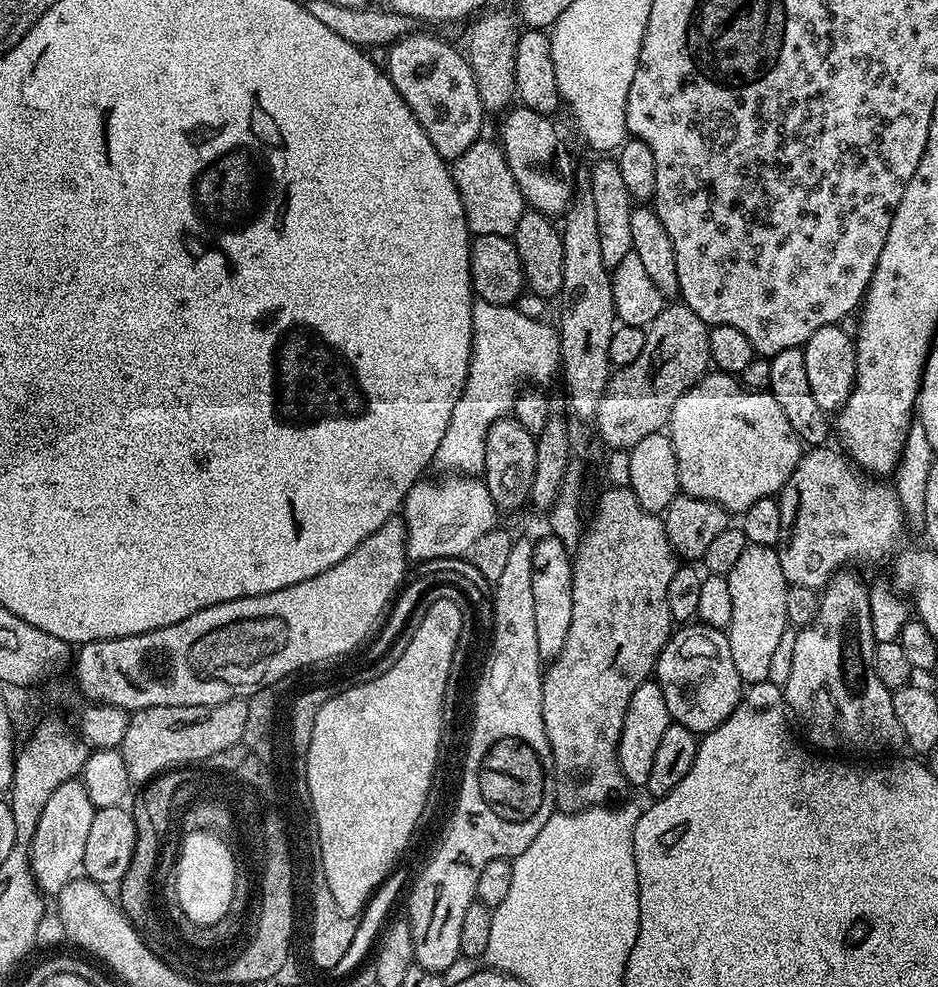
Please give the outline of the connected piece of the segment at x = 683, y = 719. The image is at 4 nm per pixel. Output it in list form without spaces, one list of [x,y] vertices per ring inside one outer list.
[[[692,622],[673,631],[656,660],[654,679],[660,685],[662,698],[666,698],[666,710],[673,721],[697,734],[713,732],[722,722],[726,722],[726,718],[730,718],[730,714],[740,704],[742,681],[738,666],[734,666],[734,658],[730,658],[728,637],[721,629],[708,624]]]

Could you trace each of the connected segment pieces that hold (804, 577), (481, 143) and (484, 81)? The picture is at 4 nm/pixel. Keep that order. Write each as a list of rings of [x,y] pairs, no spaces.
[[[809,447],[801,455],[798,466],[794,466],[794,474],[790,474],[778,493],[782,510],[782,534],[776,553],[782,562],[782,574],[786,574],[789,585],[795,587],[797,584],[800,588],[823,590],[832,575],[841,571],[845,565],[882,563],[891,552],[899,550],[900,539],[906,529],[906,517],[895,487],[891,483],[877,482],[861,474],[849,463],[843,451],[833,448]]]
[[[481,138],[475,140],[456,160],[451,161],[454,186],[462,198],[462,210],[466,214],[469,233],[473,237],[482,234],[498,234],[511,237],[518,226],[518,218],[526,210],[524,195],[510,174],[510,166],[504,157],[504,149],[495,139]]]
[[[504,8],[498,9],[497,12],[492,11],[481,11],[471,21],[472,33],[468,36],[468,48],[466,47],[468,65],[472,67],[480,100],[484,104],[485,113],[488,114],[507,109],[516,96],[514,54],[522,31],[517,17],[511,11],[508,13]]]

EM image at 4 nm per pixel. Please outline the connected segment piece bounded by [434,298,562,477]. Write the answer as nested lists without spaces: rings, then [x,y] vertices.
[[[473,299],[472,357],[464,389],[458,402],[454,402],[454,414],[450,414],[450,426],[446,426],[442,442],[438,442],[434,464],[444,471],[441,473],[479,477],[486,468],[484,439],[490,426],[515,409],[516,397],[525,386],[542,386],[538,384],[546,383],[555,372],[557,375],[562,362],[559,331],[518,309]]]

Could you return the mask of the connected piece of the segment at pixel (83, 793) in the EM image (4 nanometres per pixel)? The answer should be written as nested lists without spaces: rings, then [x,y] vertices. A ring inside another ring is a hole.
[[[79,779],[62,782],[62,786],[50,794],[50,802],[46,802],[42,818],[38,818],[38,830],[34,830],[30,849],[32,873],[41,893],[57,894],[81,871],[86,854],[86,838],[90,834],[90,822],[94,822],[96,809],[86,786]]]

